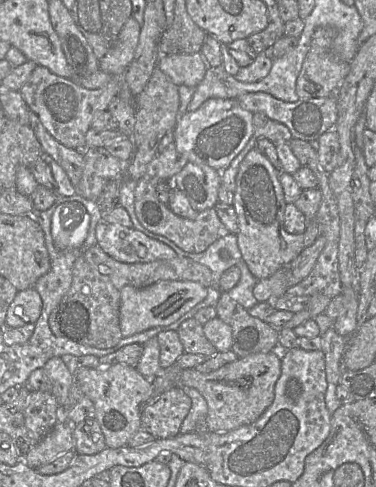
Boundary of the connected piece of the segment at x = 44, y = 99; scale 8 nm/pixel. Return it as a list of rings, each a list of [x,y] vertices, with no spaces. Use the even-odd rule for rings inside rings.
[[[37,65],[20,92],[29,109],[36,113],[46,130],[68,148],[83,150],[85,135],[94,117],[107,110],[111,101],[119,95],[122,77],[113,79],[104,87],[87,89],[76,80],[66,79],[52,73],[48,68]]]

